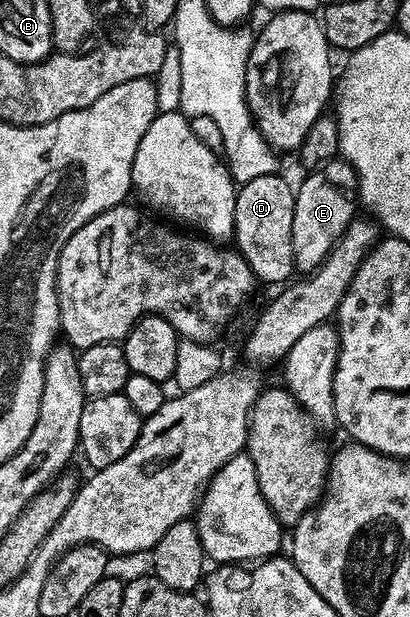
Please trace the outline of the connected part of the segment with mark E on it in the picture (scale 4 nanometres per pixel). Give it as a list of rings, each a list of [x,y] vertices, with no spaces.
[[[334,159],[321,165],[319,168],[304,174],[305,182],[296,186],[295,192],[295,220],[291,222],[291,251],[295,251],[294,270],[298,274],[308,275],[314,273],[325,262],[331,247],[347,231],[347,227],[359,213],[359,198],[357,196],[357,176],[355,171],[344,159]]]

